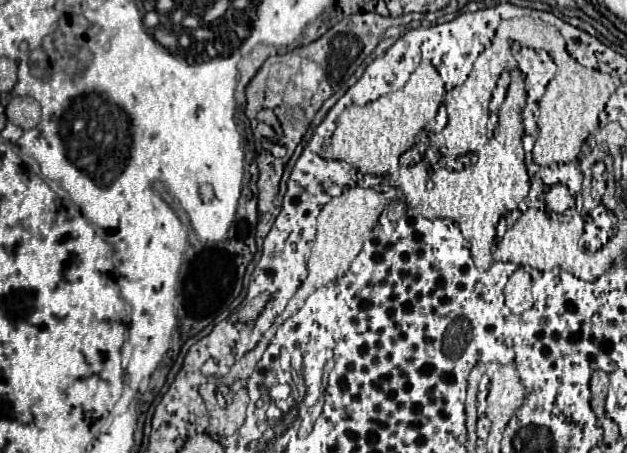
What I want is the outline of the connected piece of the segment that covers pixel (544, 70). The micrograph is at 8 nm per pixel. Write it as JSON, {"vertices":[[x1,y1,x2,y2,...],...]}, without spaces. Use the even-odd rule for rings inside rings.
{"vertices":[[512,43,512,54,518,68,524,73,525,81,543,81,543,88,554,78,557,66,550,66,550,55,545,50,534,50]]}

